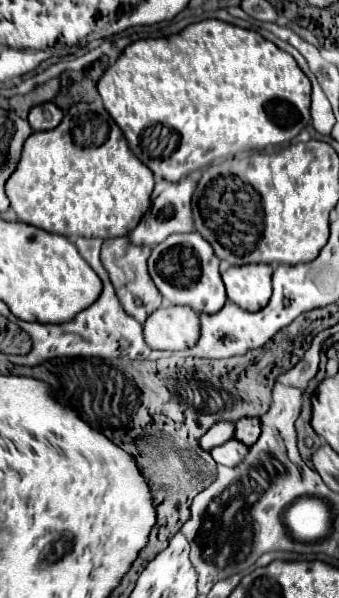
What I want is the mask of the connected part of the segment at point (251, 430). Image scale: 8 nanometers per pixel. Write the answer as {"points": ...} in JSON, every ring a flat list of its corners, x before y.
{"points":[[249,417,249,419,239,419,237,421,237,431,235,431,235,439,243,441,247,447,251,447,261,435,261,423,259,417]]}

